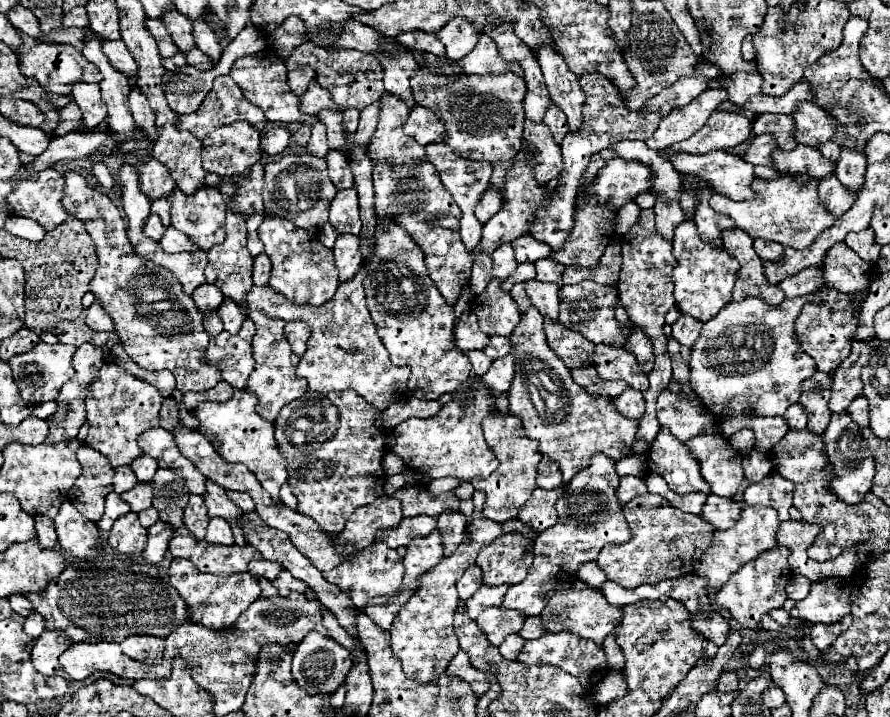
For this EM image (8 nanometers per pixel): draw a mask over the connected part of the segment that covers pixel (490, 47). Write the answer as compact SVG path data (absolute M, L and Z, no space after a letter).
M483 34L475 46L475 50L469 52L465 60L461 60L461 68L465 74L507 74L513 72L517 76L523 76L523 68L519 62L507 62L501 58L497 44Z

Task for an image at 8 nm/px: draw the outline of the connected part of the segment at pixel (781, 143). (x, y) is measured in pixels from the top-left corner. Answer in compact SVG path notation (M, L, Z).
M763 114L755 120L753 134L771 134L781 150L793 150L797 146L793 138L793 116L789 114Z

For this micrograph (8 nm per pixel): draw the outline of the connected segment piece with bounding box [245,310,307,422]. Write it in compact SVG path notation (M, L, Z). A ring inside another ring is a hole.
M261 310L249 312L249 318L255 322L257 334L253 336L255 368L249 374L245 390L253 392L257 396L257 400L259 400L259 404L255 406L257 414L261 418L273 422L277 418L279 410L285 404L289 404L293 400L299 400L307 392L307 386L305 386L305 380L297 378L297 374L295 374L295 368L299 364L299 356L293 354L293 350L291 350L291 346L289 346L289 342L285 338L285 322L269 318L269 316L261 314Z

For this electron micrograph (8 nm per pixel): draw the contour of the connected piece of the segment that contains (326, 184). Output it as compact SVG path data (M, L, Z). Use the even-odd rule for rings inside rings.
M289 154L275 162L265 164L265 216L279 216L293 222L297 228L307 230L309 234L319 234L327 222L329 202L337 194L333 186L323 158L313 158L311 154Z

